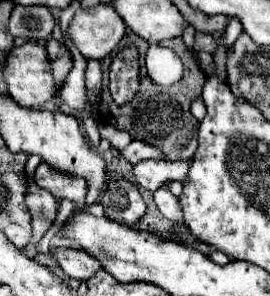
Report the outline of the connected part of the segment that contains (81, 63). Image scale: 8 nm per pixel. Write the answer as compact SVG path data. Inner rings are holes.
M75 46L71 48L71 54L73 54L75 64L73 64L73 70L67 76L67 82L59 90L59 98L69 108L83 112L85 106L87 106L87 92L85 92L85 80L83 80L83 72L85 72L85 66L87 66L87 58L83 58L77 52Z

